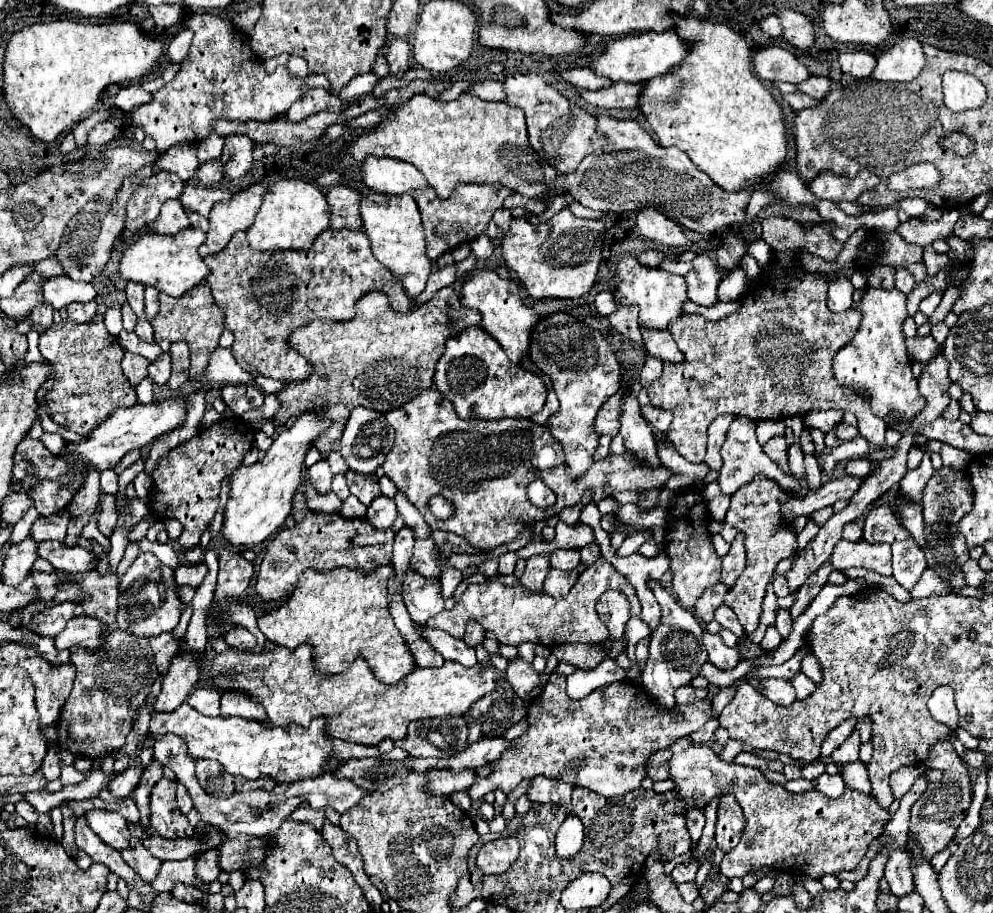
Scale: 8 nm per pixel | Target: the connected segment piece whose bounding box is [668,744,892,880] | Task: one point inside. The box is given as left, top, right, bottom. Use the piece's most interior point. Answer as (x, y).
(809, 834)

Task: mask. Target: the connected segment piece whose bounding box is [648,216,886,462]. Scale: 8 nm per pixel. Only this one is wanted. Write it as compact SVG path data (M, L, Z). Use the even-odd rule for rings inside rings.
M769 216L762 222L762 238L782 262L782 276L764 280L760 278L756 286L752 286L752 290L748 288L740 298L740 310L720 318L718 322L710 322L698 314L690 314L670 324L670 334L684 354L684 360L678 364L664 362L660 378L648 388L650 402L674 414L674 420L666 432L668 440L688 462L702 462L706 454L706 430L710 422L720 414L730 412L734 416L748 416L752 420L784 420L790 416L804 416L812 410L840 408L844 412L852 412L858 418L860 436L864 436L874 446L884 446L884 420L874 416L866 398L854 394L854 390L846 390L846 386L838 386L832 372L834 354L838 354L840 346L846 346L846 342L854 338L854 330L858 330L858 312L854 308L844 310L842 314L830 312L826 306L826 274L802 270L799 262L802 252L832 262L842 252L842 244L822 226L806 230L794 220L774 216Z

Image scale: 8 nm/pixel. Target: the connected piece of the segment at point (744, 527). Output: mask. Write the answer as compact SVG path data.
M756 478L754 482L748 482L732 496L732 502L726 514L726 524L738 528L738 532L744 534L748 564L742 576L736 580L736 584L726 594L724 604L734 610L746 634L758 628L758 618L762 612L762 600L766 594L766 586L770 584L778 562L798 552L794 526L792 522L782 522L782 512L780 512L782 504L786 504L790 496L792 494L786 494L786 490L778 486L778 482L770 482L770 478Z

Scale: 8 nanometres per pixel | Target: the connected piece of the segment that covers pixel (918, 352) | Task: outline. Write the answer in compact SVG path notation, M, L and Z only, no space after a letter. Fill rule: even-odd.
M932 336L906 338L905 343L910 359L913 362L916 361L922 364L930 362L930 360L936 356L936 350L938 350L938 344L934 342Z

